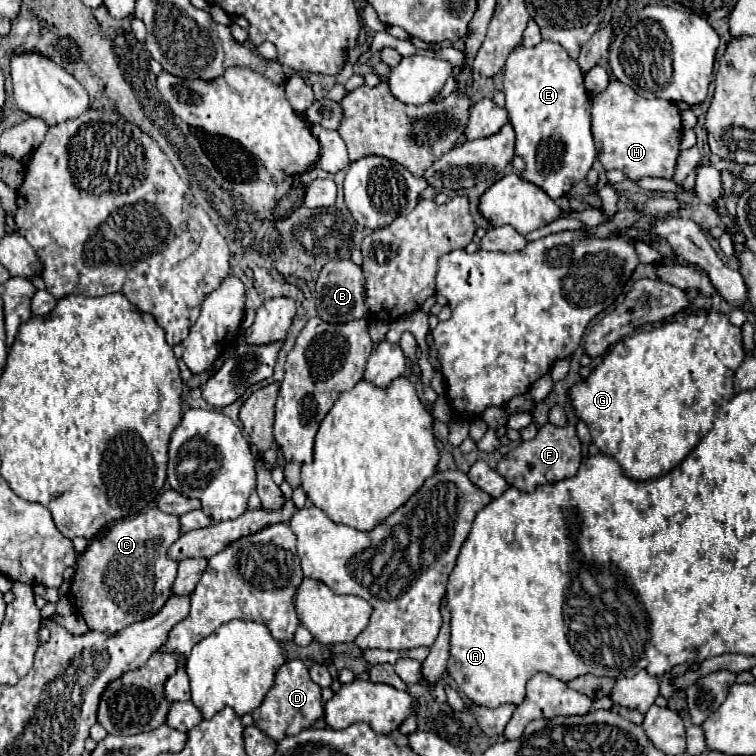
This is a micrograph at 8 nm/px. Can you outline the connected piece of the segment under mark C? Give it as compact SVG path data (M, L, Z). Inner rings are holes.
M151 508L145 514L117 520L103 536L89 542L77 562L77 574L71 584L75 608L85 618L89 630L115 634L129 624L155 616L165 606L179 564L167 556L167 548L179 536L179 516Z

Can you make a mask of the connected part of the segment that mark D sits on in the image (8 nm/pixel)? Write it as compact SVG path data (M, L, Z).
M289 660L279 668L273 688L267 692L263 704L253 710L255 726L259 726L273 740L297 736L297 732L311 728L321 716L323 716L321 688L309 678L309 670L301 660Z

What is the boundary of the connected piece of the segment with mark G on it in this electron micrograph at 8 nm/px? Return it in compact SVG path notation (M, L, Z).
M707 312L707 314L689 314L685 320L681 322L669 322L669 324L663 324L659 328L653 328L653 330L641 330L633 336L627 336L623 338L621 342L617 342L607 354L605 358L597 364L597 368L591 372L591 376L587 378L587 382L581 382L577 386L571 388L571 402L575 406L575 412L577 412L577 418L585 420L589 430L591 430L591 438L593 442L597 444L597 448L603 452L603 454L611 454L617 458L617 462L621 464L623 472L633 478L633 480L651 480L651 478L657 478L657 476L663 476L667 474L669 470L673 470L699 442L701 438L709 432L709 428L713 428L713 422L715 422L715 412L717 408L723 404L723 402L729 402L733 396L735 396L735 388L733 388L733 378L735 378L735 370L739 368L739 364L743 362L745 358L745 350L743 350L743 338L741 338L741 328L739 326L733 326L729 322L729 318L725 314L719 314L719 312Z

